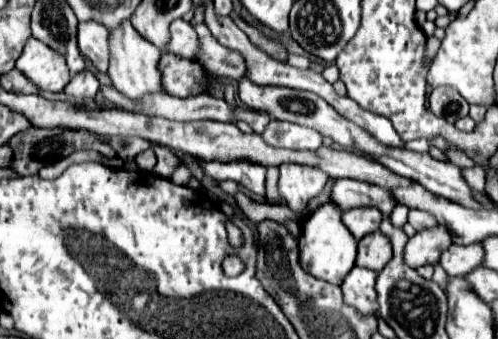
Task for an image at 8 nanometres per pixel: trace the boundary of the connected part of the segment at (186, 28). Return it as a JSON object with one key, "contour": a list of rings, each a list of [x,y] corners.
{"contour":[[[177,19],[171,23],[171,41],[169,41],[169,53],[175,53],[179,57],[191,57],[195,55],[197,45],[197,33],[193,31],[191,23]]]}

